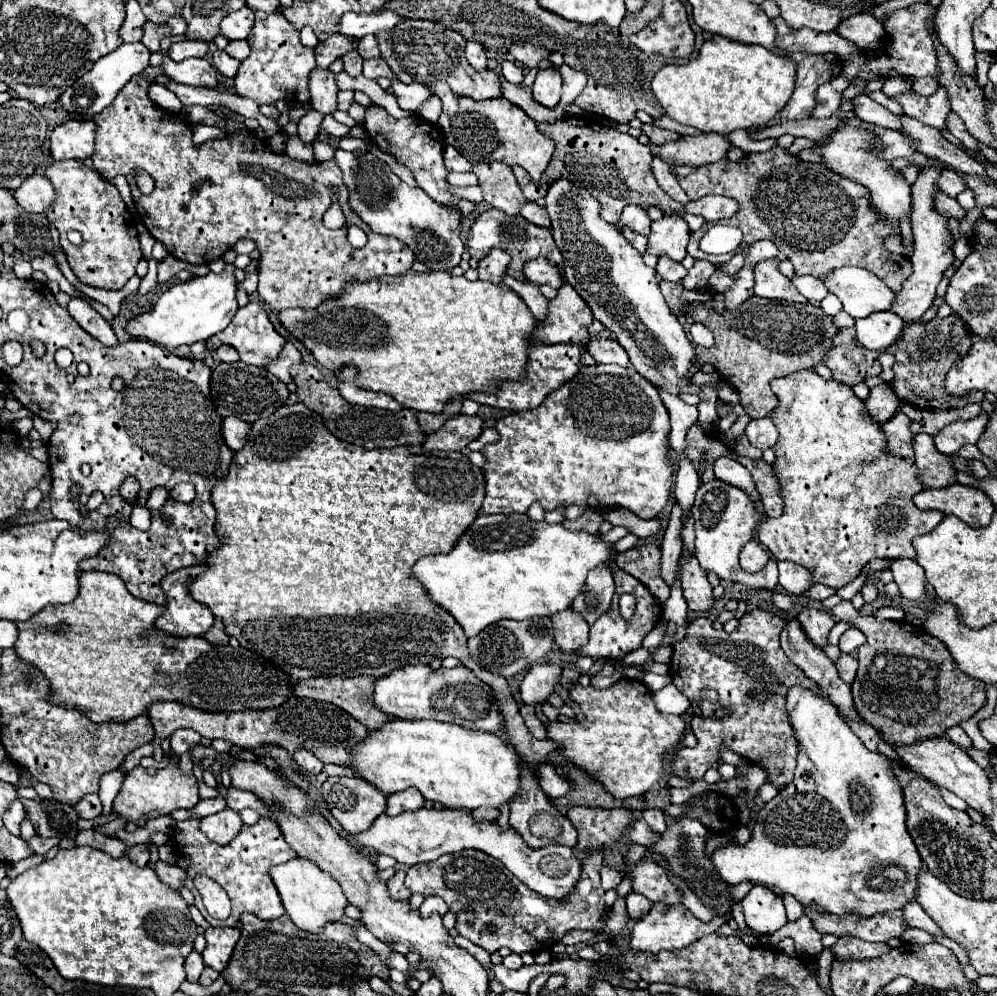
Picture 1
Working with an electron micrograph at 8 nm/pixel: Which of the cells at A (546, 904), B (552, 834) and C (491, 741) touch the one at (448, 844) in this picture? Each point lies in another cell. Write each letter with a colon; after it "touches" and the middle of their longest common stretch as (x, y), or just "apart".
A: touches (510, 872)
B: touches (541, 846)
C: touches (457, 809)

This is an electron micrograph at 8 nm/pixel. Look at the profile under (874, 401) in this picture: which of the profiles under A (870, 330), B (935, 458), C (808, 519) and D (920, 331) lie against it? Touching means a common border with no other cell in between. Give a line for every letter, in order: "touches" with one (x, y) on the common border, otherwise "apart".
A: apart
B: apart
C: touches (870, 415)
D: touches (895, 393)

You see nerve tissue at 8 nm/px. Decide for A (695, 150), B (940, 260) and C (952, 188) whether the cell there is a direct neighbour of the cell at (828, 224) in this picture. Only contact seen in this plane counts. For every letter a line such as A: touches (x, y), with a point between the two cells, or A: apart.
A: touches (712, 162)
B: touches (909, 275)
C: apart

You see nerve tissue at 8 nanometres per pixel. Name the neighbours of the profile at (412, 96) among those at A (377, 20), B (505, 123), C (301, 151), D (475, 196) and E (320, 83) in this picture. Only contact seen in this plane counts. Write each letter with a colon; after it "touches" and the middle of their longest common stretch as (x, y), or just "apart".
A: apart
B: touches (431, 89)
C: apart
D: apart
E: apart

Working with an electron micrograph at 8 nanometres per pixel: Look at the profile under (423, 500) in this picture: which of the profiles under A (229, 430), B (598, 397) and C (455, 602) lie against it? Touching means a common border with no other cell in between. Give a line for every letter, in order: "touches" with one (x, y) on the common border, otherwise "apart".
A: touches (246, 439)
B: touches (485, 490)
C: touches (426, 587)

